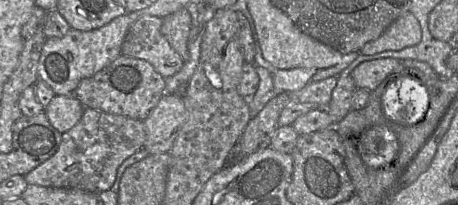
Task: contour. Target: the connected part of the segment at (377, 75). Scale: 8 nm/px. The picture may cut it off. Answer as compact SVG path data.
M381 58L360 63L351 73L357 89L373 91L390 74L418 69L429 78L439 78L433 68L418 59Z

